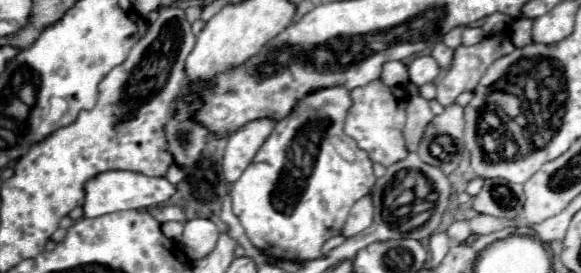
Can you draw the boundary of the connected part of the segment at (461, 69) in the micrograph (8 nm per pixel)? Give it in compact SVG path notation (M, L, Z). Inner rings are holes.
M506 34L488 36L476 46L458 46L450 70L436 82L436 100L442 106L448 106L460 92L474 90L486 68L500 56L510 54L514 48L516 46Z

